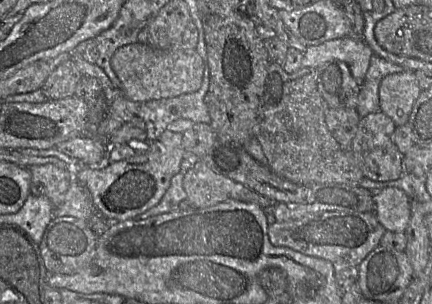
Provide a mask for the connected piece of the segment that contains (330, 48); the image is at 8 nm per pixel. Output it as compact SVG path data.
M338 38L307 47L303 52L301 66L317 68L331 61L345 62L357 84L362 87L372 55L371 48L364 40Z

